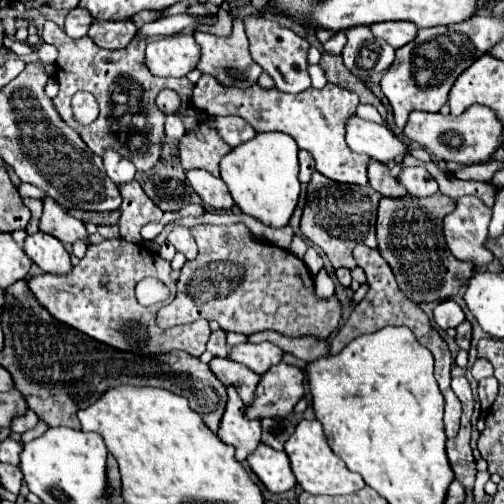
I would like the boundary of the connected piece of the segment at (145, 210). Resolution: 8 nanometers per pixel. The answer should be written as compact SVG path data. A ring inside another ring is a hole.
M130 181L126 185L118 185L120 195L122 195L122 205L120 205L120 235L130 241L130 243L140 243L140 229L146 223L160 221L162 211L142 193L142 187L138 181Z

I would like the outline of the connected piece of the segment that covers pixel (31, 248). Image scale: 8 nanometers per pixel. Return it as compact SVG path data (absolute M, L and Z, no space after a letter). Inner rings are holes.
M38 231L34 235L28 235L24 241L24 251L44 273L64 275L72 269L70 253L56 237L48 233Z

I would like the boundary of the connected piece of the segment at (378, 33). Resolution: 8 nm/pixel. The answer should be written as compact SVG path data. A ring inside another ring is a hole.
M390 21L390 23L374 23L372 27L372 33L374 37L380 37L384 39L386 43L390 43L394 49L410 43L416 33L418 33L418 27L410 21Z

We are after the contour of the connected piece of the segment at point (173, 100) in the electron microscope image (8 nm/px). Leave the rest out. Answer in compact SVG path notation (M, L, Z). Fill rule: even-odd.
M164 89L162 93L158 93L158 97L156 97L156 105L166 113L166 115L172 115L172 113L176 113L176 109L180 107L180 97L172 91L172 89Z

